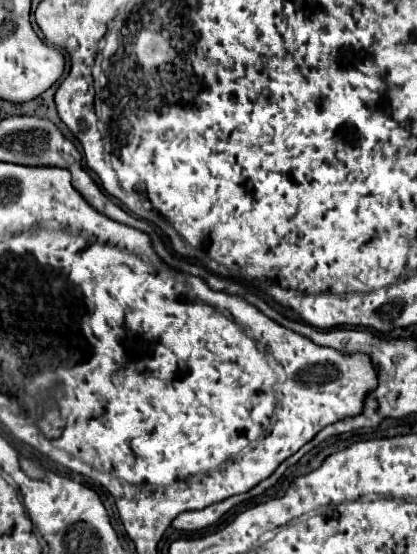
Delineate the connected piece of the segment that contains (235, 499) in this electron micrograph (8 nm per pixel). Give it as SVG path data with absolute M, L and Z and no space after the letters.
M240 494L240 496L232 496L220 504L212 504L204 510L194 510L194 512L184 512L180 514L172 526L176 530L200 530L200 528L206 528L210 526L212 522L216 522L224 512L228 512L234 504L240 504L242 500L248 500L248 494Z

